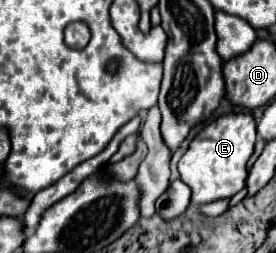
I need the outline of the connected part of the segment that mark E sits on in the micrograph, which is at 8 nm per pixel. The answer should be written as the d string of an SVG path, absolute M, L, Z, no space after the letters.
M234 113L222 115L210 125L206 125L196 139L192 139L188 151L178 163L180 179L192 189L192 201L198 205L214 203L220 199L230 199L244 189L246 183L246 165L254 153L256 143L256 123L252 115Z

